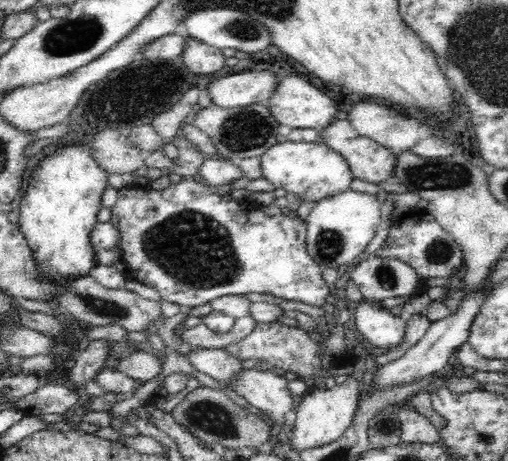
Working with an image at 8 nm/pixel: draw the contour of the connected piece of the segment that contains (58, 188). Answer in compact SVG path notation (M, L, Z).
M71 144L68 147L57 148L45 160L35 164L35 172L29 180L28 192L20 203L18 225L32 250L32 258L38 268L38 274L43 279L50 279L54 286L63 286L79 276L88 276L97 266L97 249L91 244L91 230L97 224L97 213L102 207L102 196L109 185L109 174L94 160L92 150L87 144Z

